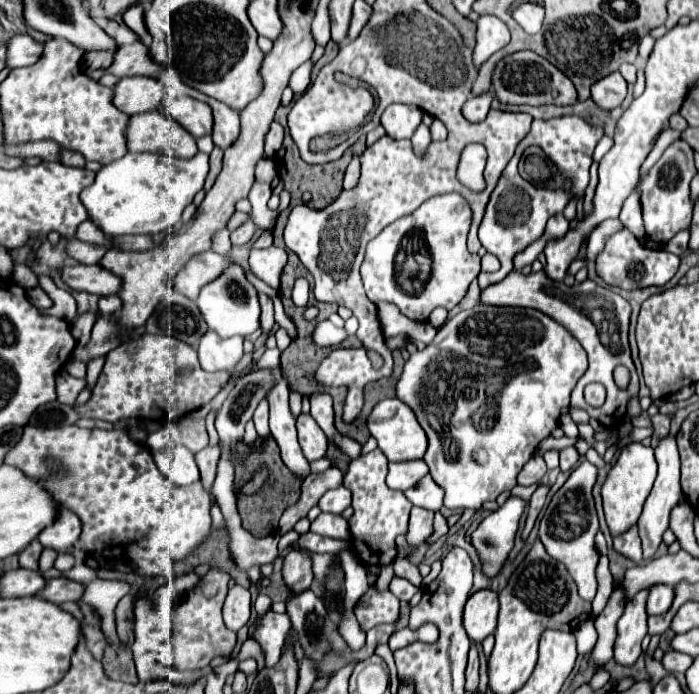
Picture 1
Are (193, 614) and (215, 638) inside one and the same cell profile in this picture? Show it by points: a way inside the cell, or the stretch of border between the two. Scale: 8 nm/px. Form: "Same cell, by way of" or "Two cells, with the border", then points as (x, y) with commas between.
Same cell, by way of (212, 619)

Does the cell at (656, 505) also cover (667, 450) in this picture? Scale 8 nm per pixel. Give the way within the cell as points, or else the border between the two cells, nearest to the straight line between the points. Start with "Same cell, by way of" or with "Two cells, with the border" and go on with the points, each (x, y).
Same cell, by way of (671, 469)

